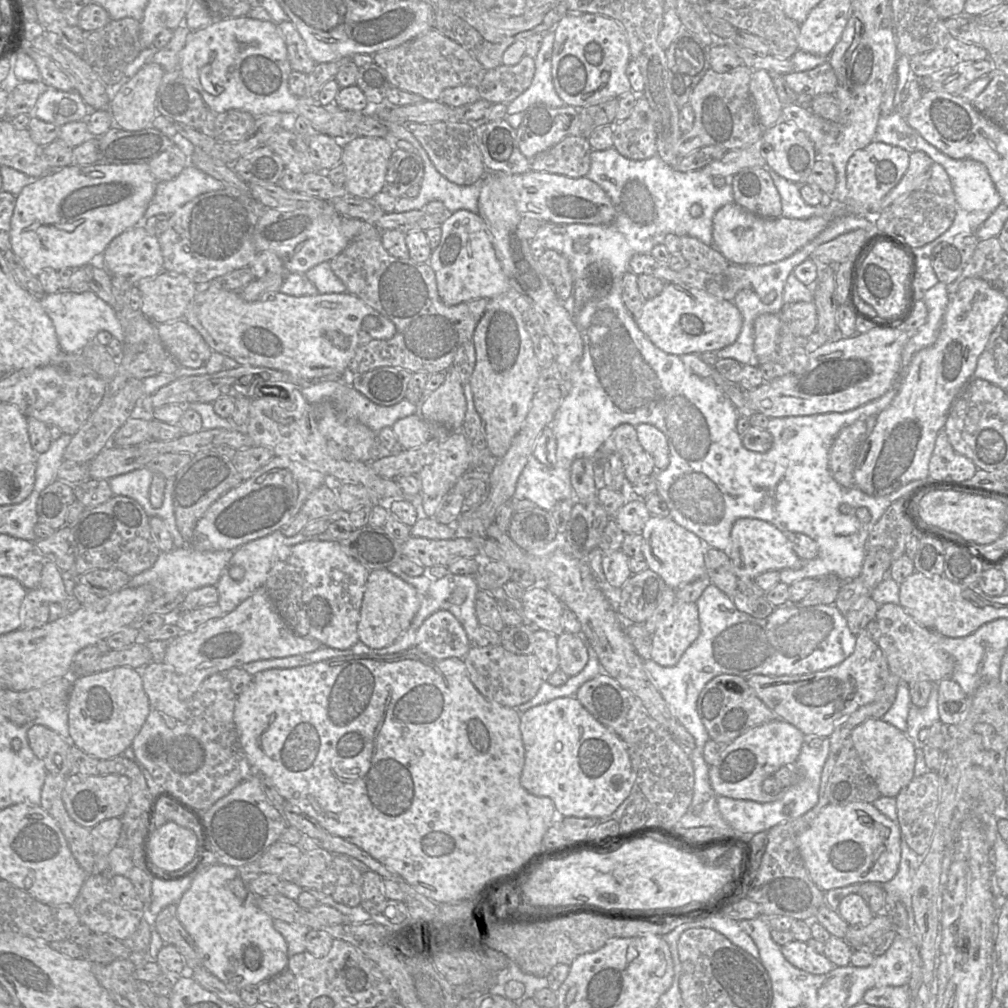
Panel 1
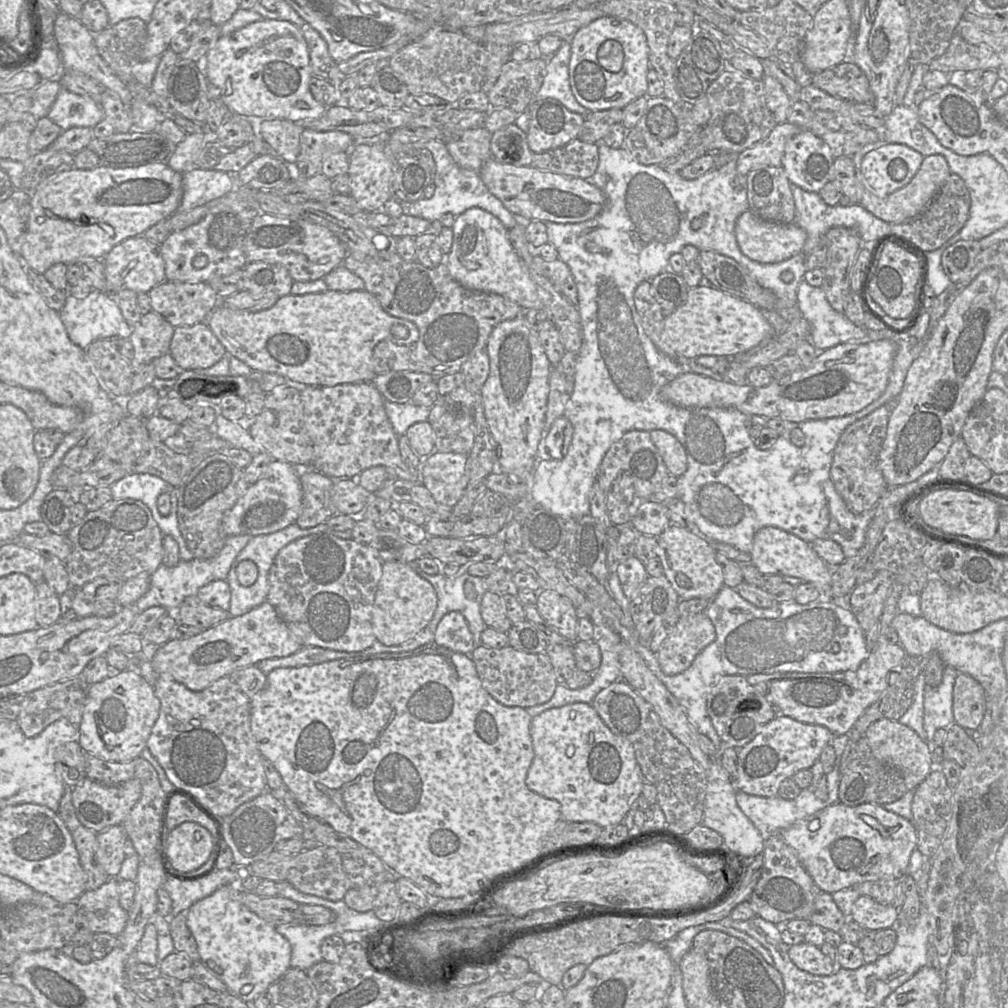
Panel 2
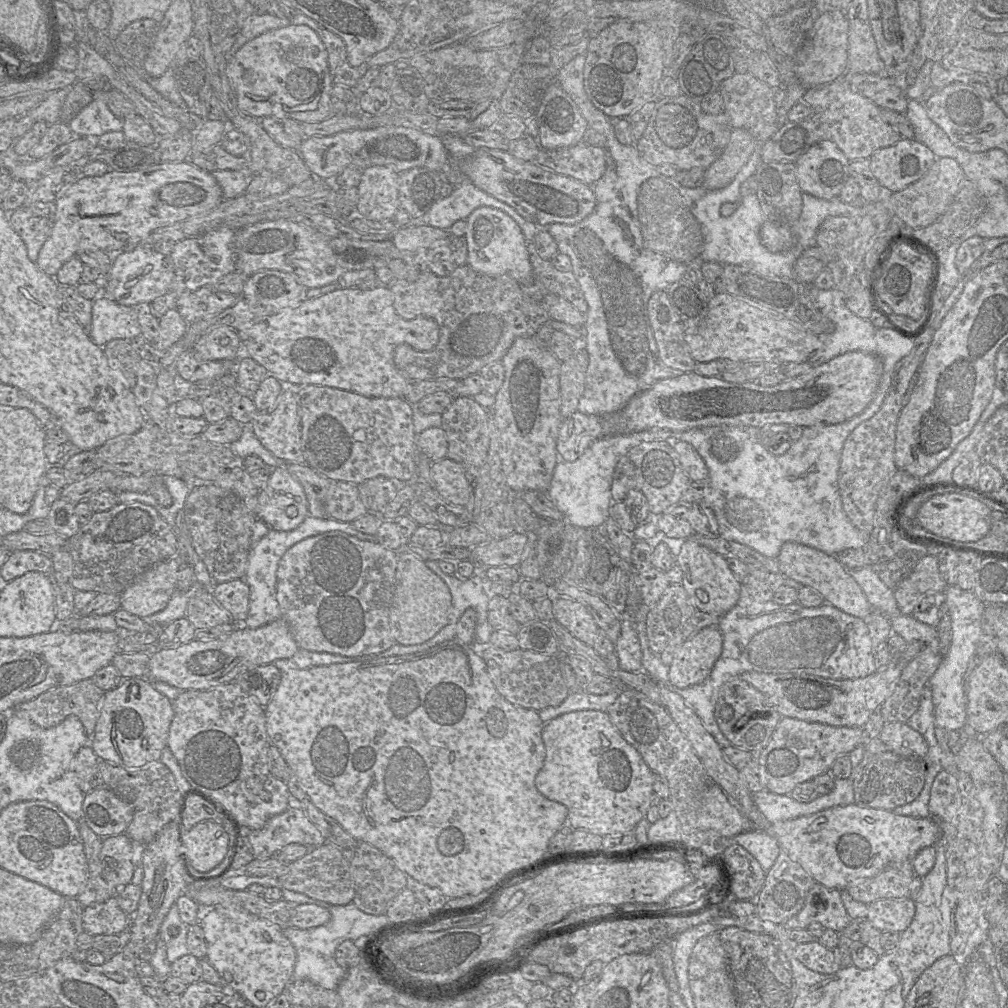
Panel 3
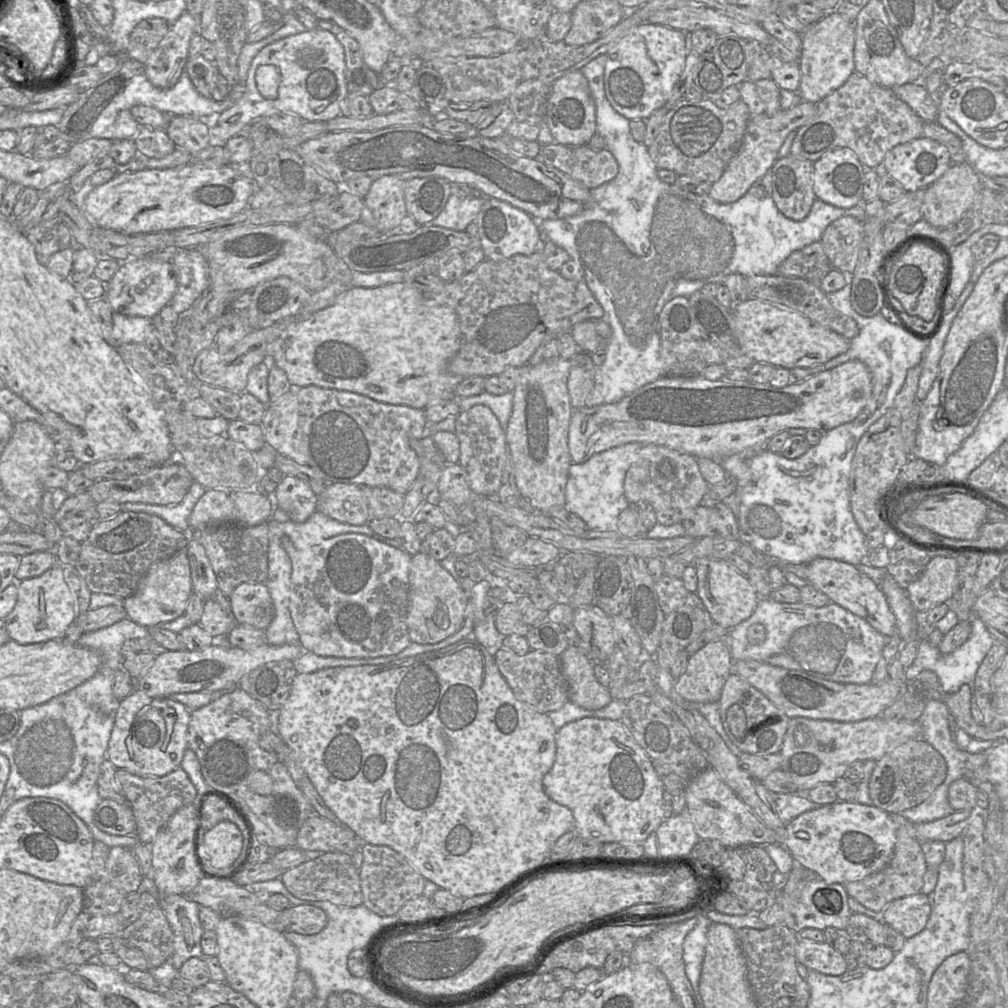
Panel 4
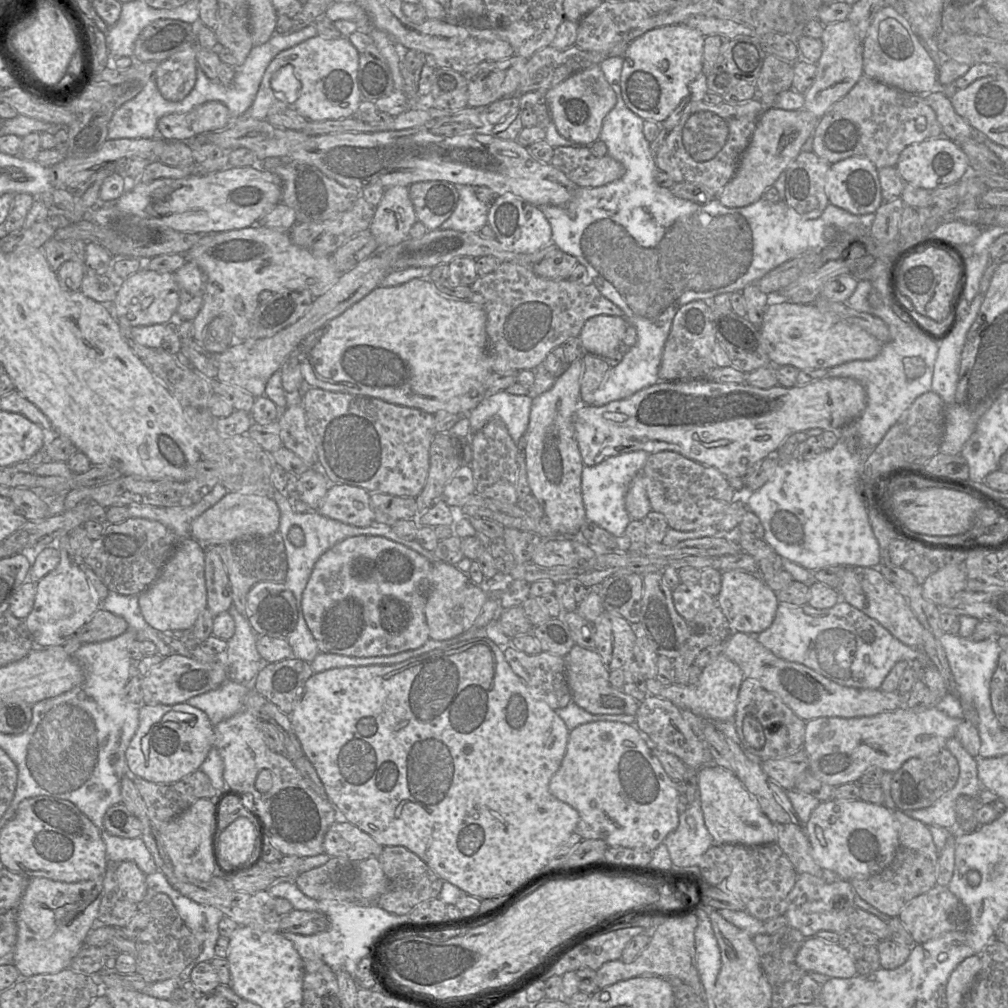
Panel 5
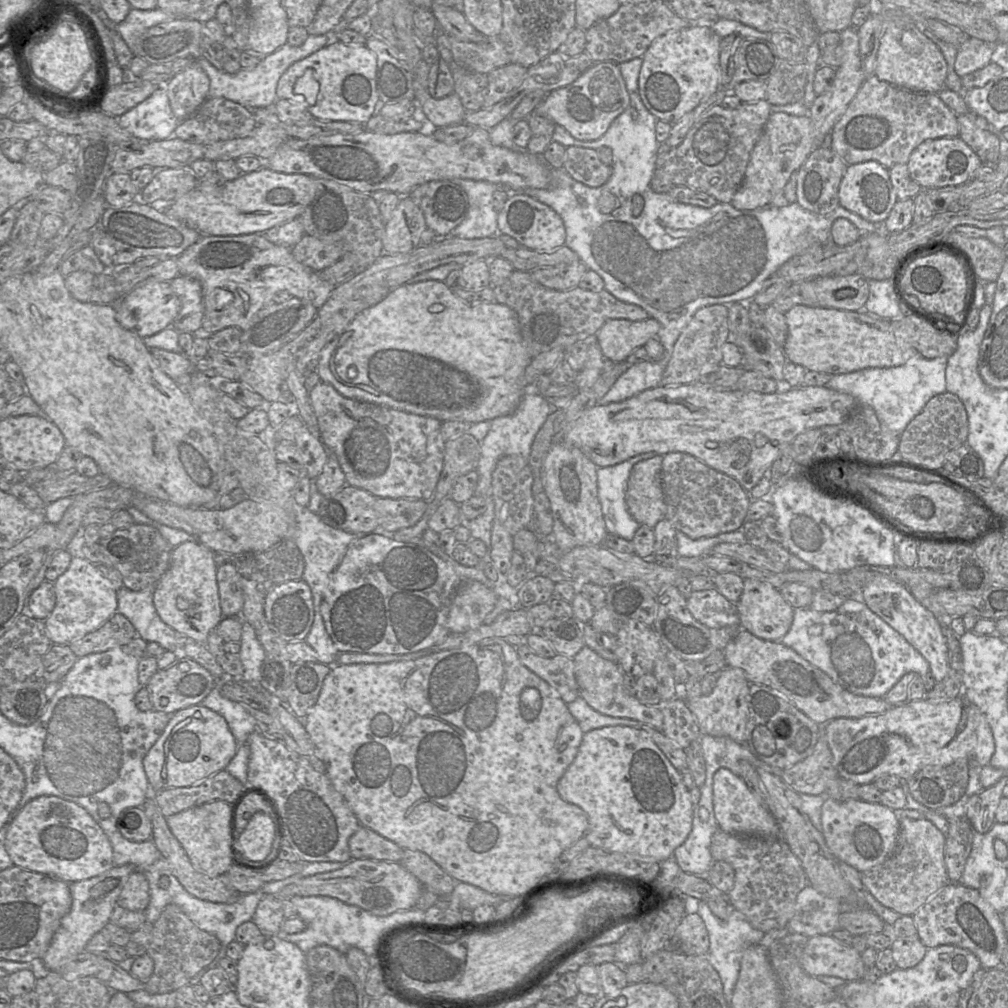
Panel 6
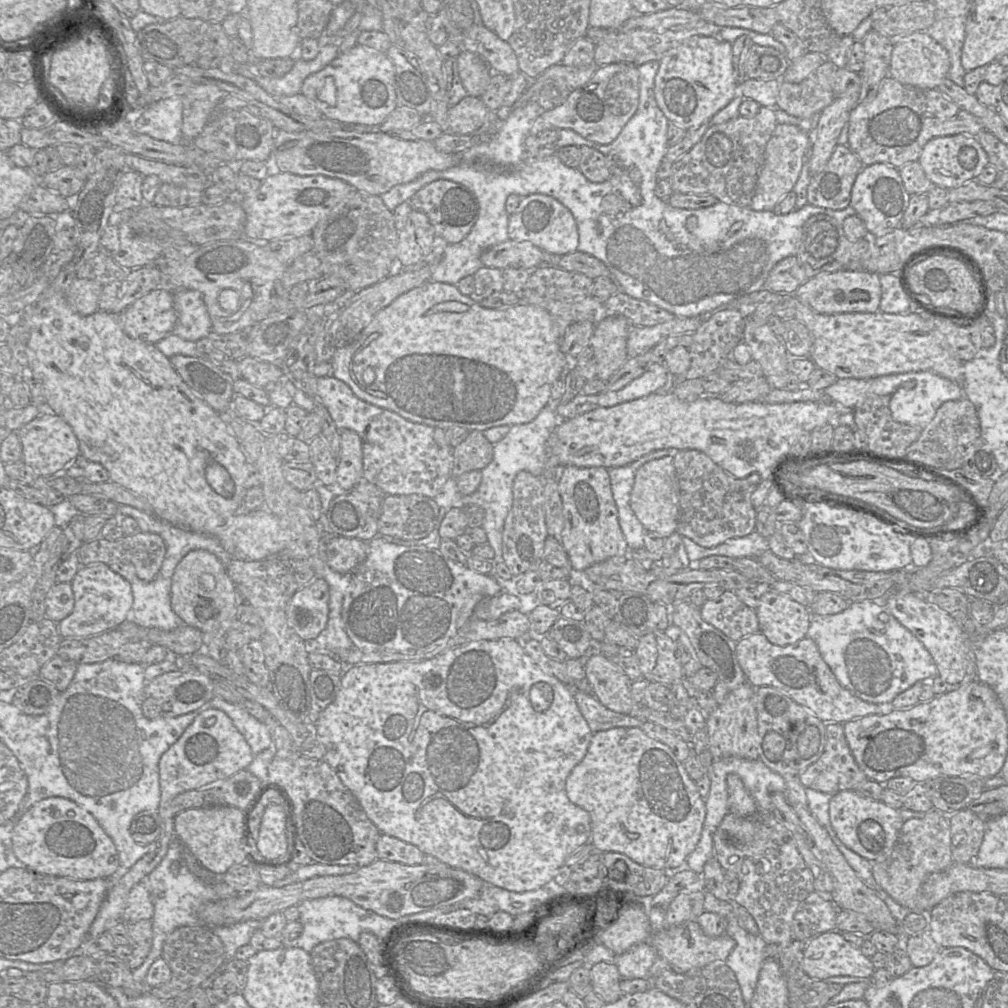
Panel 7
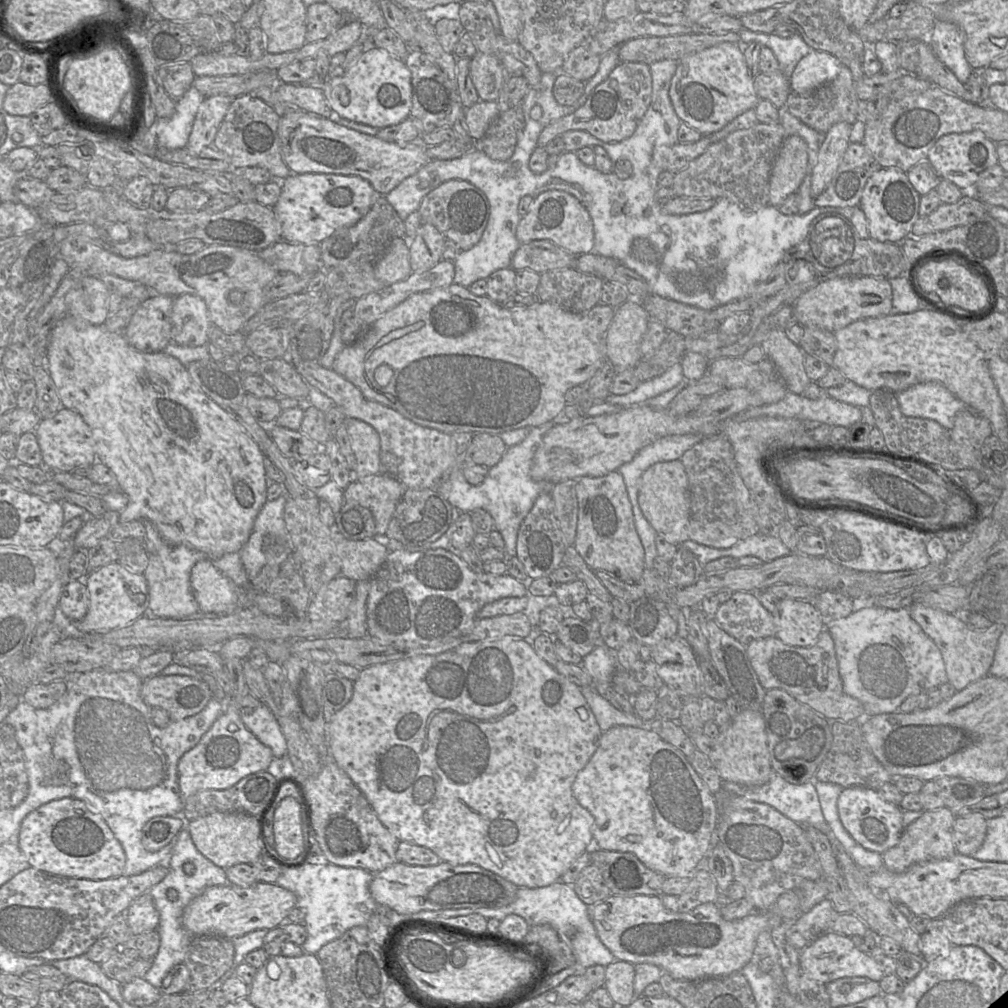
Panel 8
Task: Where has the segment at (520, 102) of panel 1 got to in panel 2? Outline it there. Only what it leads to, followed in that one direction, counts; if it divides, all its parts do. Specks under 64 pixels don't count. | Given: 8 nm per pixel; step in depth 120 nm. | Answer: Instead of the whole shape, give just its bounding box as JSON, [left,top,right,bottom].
[527,40,590,117]

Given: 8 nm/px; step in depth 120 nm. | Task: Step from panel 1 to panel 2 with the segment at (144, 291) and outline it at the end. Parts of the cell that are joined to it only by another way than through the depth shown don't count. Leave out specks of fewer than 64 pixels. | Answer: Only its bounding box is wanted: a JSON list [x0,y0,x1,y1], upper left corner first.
[148,280,221,327]

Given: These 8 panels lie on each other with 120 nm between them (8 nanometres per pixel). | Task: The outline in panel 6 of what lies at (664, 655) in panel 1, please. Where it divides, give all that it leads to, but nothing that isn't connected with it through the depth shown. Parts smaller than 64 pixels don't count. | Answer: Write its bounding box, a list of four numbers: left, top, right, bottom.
[686,665,749,744]

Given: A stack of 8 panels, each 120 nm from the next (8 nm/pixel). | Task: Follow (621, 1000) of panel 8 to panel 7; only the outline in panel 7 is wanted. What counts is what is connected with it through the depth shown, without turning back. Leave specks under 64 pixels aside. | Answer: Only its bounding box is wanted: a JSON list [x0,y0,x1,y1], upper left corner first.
[590,962,624,1003]

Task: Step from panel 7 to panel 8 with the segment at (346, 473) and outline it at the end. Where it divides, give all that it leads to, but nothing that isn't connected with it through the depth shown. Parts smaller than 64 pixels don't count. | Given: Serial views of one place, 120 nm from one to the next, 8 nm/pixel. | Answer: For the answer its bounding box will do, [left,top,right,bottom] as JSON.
[344,419,380,481]

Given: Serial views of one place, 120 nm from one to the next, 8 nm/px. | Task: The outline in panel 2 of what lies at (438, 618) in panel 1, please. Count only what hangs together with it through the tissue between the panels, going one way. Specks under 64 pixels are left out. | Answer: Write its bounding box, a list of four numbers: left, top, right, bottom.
[433,611,476,655]

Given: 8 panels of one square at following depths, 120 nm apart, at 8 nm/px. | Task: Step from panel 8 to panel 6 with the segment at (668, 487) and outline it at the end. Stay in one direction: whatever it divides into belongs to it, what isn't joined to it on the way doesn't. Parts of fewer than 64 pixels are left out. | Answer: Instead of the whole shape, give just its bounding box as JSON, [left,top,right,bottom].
[626,455,666,528]

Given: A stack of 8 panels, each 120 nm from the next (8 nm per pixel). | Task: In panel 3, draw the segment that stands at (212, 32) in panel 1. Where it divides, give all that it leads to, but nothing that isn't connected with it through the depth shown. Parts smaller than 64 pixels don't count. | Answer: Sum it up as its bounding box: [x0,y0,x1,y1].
[227,24,334,123]

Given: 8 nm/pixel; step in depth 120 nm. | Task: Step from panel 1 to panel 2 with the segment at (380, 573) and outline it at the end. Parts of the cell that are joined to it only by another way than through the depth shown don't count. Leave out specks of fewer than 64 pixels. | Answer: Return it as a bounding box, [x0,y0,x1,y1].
[372,562,437,646]

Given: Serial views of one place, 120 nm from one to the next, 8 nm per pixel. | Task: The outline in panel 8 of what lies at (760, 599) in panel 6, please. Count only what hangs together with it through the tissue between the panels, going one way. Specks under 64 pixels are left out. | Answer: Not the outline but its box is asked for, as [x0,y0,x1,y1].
[774,599,826,646]

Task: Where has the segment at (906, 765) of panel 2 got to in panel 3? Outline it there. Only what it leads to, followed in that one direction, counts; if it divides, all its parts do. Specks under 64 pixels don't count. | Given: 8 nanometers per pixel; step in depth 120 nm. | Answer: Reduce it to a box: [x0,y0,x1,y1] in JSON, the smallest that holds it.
[879,722,928,762]

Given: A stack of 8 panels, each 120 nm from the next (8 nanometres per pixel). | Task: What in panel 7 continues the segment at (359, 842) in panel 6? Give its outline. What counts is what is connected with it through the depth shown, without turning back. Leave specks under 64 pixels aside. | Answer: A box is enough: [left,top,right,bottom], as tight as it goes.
[376,834,424,865]

